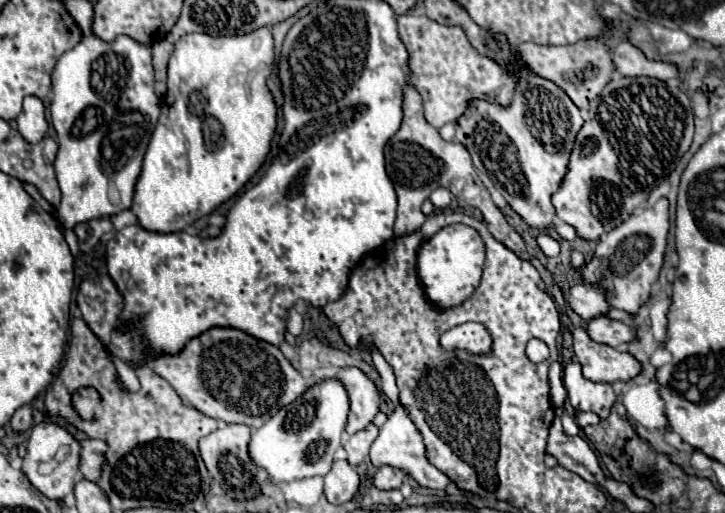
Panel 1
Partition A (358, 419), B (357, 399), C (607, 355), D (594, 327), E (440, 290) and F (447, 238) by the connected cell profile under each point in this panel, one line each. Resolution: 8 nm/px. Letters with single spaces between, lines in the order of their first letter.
A B
C
D
E F

